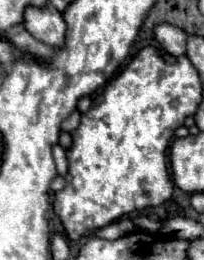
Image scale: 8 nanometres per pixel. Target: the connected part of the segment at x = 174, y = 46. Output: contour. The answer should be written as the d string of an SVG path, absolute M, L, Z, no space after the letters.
M157 24L153 28L155 32L155 40L173 56L183 56L185 54L185 40L187 40L187 34L177 28L177 26L171 26L171 24Z

